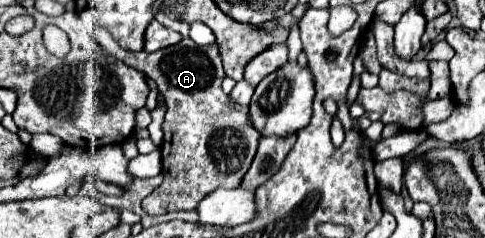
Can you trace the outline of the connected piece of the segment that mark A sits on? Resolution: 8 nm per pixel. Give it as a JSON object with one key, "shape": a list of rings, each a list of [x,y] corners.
{"shape":[[[96,27],[92,31],[92,37],[100,43],[100,47],[108,55],[124,61],[126,65],[154,79],[168,105],[166,121],[162,127],[164,183],[142,201],[142,209],[148,215],[164,215],[168,211],[178,209],[190,211],[196,209],[198,203],[204,199],[204,195],[212,193],[214,189],[238,187],[254,159],[260,135],[252,127],[248,113],[242,111],[244,107],[234,103],[222,91],[222,75],[218,75],[216,71],[220,59],[218,45],[200,47],[192,39],[184,39],[178,45],[154,53],[146,51],[130,53],[118,47],[112,35],[102,27]]]}

